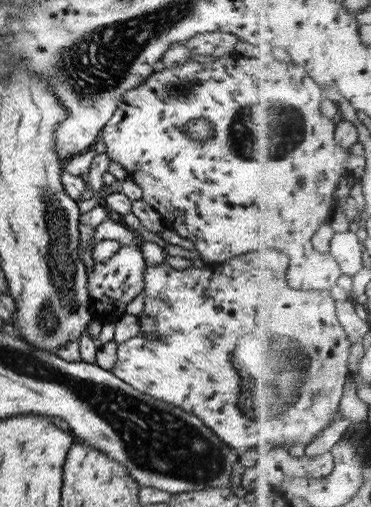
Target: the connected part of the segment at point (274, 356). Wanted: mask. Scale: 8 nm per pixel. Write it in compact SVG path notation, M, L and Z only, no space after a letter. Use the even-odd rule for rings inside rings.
M275 249L253 250L233 257L224 263L211 267L177 270L169 267L164 261L161 264L146 264L143 275L144 301L141 313L137 315L139 332L125 342L116 346L116 361L109 371L125 384L158 401L179 407L196 416L221 442L236 451L257 450L265 459L271 459L277 452L288 449L298 452L309 446L331 422L339 417L340 404L344 397L345 385L351 376L349 357L352 341L348 332L341 326L337 318L337 301L329 290L297 290L288 282L288 270L292 259L285 253Z

